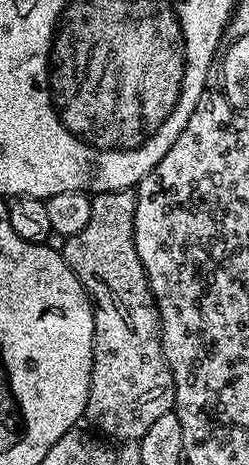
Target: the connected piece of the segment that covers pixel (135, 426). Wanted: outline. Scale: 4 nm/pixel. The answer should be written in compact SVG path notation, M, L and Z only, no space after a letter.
M132 190L99 191L92 196L91 221L87 221L79 233L68 236L60 251L67 265L77 275L77 280L85 286L85 291L93 304L93 364L91 365L91 385L85 406L84 418L93 427L98 427L105 435L116 441L140 441L143 433L159 421L159 417L170 414L175 407L175 385L173 374L165 364L165 354L161 344L161 318L157 303L139 261L135 249L135 205L137 196Z

